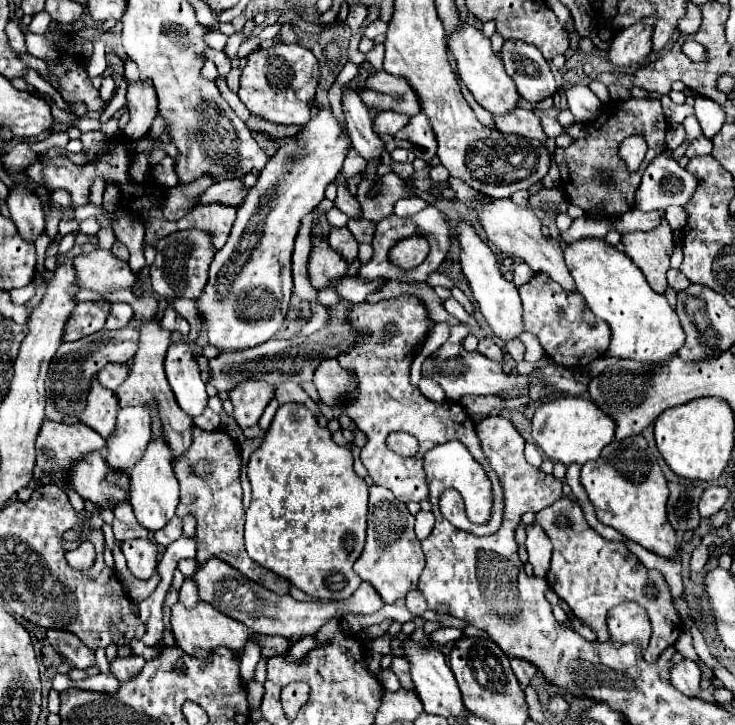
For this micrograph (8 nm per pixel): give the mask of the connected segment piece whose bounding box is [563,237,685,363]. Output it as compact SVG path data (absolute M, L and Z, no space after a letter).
M583 237L569 243L563 253L575 287L585 297L587 307L611 327L613 339L607 349L609 355L665 363L675 351L679 351L685 343L685 333L681 331L677 313L669 307L663 295L657 295L649 287L645 275L625 251L619 251L601 237Z

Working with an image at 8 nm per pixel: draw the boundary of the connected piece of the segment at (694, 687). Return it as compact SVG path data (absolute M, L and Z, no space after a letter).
M683 659L681 663L673 665L671 673L669 673L669 681L671 685L681 691L687 697L695 697L699 695L699 683L701 683L701 669L691 661L691 659Z

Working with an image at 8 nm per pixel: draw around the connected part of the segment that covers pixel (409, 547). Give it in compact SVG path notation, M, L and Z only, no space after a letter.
M369 487L369 515L367 515L367 543L361 557L355 561L355 573L369 581L385 603L395 603L403 599L407 591L417 587L419 575L425 567L425 557L421 543L413 531L415 517L409 513L407 505L401 503L387 487Z

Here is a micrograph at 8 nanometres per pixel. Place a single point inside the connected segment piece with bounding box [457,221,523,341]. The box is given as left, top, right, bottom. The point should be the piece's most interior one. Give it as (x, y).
(498, 299)

